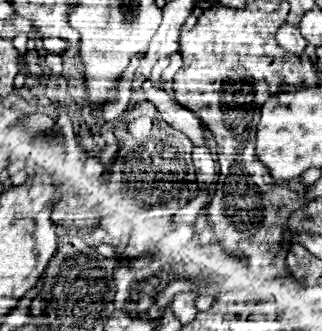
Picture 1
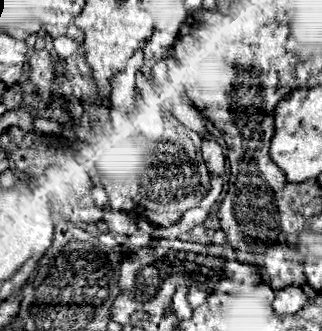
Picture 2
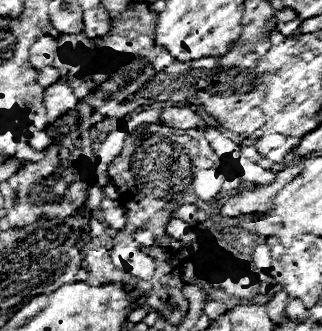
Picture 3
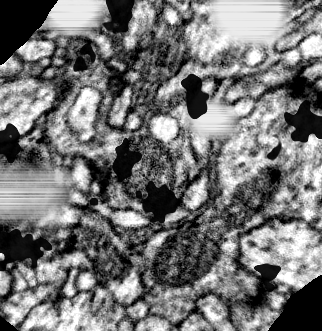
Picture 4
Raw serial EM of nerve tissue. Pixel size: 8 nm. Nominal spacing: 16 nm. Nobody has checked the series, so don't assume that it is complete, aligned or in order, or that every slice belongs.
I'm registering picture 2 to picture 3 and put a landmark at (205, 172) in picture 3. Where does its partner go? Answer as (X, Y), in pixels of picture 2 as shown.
(160, 128)

